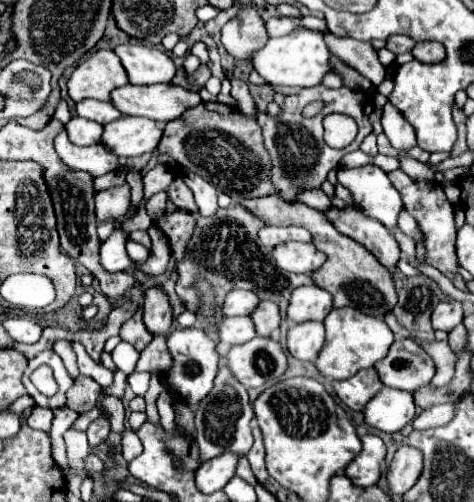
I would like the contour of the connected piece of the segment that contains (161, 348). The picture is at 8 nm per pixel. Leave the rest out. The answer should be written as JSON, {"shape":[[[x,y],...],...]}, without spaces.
{"shape":[[[156,337],[142,353],[136,371],[170,371],[172,357],[166,347],[166,337]]]}

